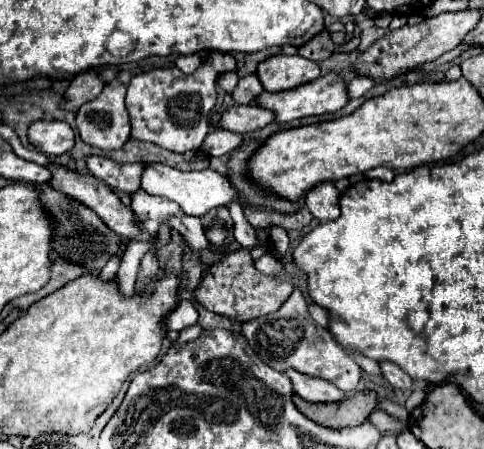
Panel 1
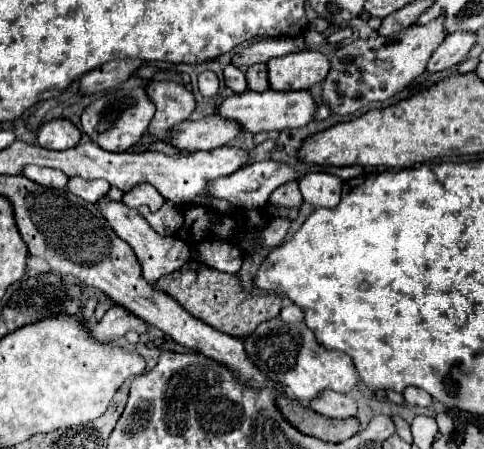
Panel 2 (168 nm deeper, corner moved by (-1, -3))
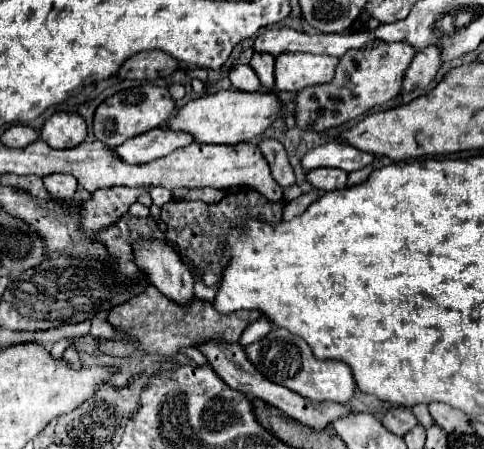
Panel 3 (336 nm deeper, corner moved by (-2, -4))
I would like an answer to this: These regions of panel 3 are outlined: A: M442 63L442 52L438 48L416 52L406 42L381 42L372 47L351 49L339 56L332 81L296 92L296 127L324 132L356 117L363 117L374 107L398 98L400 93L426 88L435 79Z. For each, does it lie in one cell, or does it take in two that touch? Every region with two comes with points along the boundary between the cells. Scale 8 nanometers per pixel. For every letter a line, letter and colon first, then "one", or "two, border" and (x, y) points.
A: two, border (417, 52), (405, 70), (401, 80), (401, 92)

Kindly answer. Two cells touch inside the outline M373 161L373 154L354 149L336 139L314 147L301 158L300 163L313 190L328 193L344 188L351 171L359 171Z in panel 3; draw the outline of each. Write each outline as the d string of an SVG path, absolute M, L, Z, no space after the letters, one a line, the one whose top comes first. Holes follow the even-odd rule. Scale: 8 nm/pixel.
M336 139L320 147L314 147L301 158L300 163L305 172L320 168L339 168L349 174L351 171L367 167L373 161L373 154L354 149Z
M339 168L313 169L308 171L306 175L306 179L312 185L313 190L322 193L338 191L338 189L344 188L348 179L348 173Z

